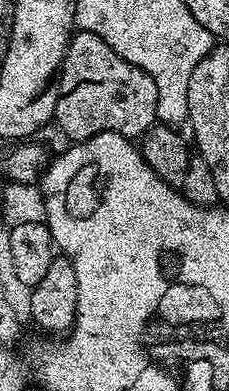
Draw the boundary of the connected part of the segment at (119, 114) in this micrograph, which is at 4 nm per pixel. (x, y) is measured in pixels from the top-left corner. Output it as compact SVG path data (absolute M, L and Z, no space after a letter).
M77 31L69 37L69 46L65 48L65 58L61 61L59 76L55 81L57 102L53 112L53 121L73 143L91 139L100 133L118 133L130 139L140 138L157 121L157 88L155 79L139 67L127 63L99 35Z

